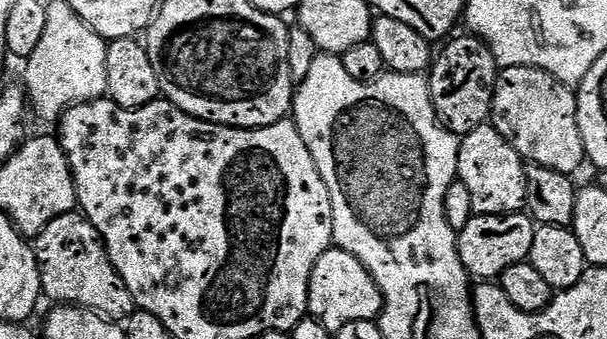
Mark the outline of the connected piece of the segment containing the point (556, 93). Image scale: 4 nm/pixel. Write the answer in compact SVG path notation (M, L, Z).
M505 67L500 70L497 81L495 82L495 92L493 93L493 105L491 106L490 126L497 129L497 133L501 133L501 137L505 137L505 141L509 141L509 145L513 145L513 149L517 149L517 153L528 164L536 167L548 167L557 173L565 173L574 176L575 170L579 166L584 166L587 154L585 153L585 145L581 141L581 129L577 121L577 95L572 88L567 87L561 81L557 81L547 71L542 71L536 67Z

